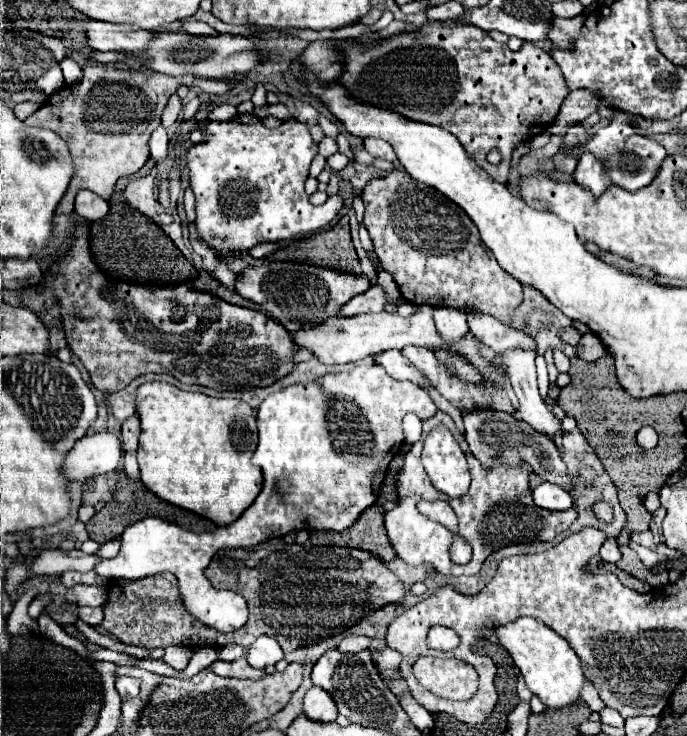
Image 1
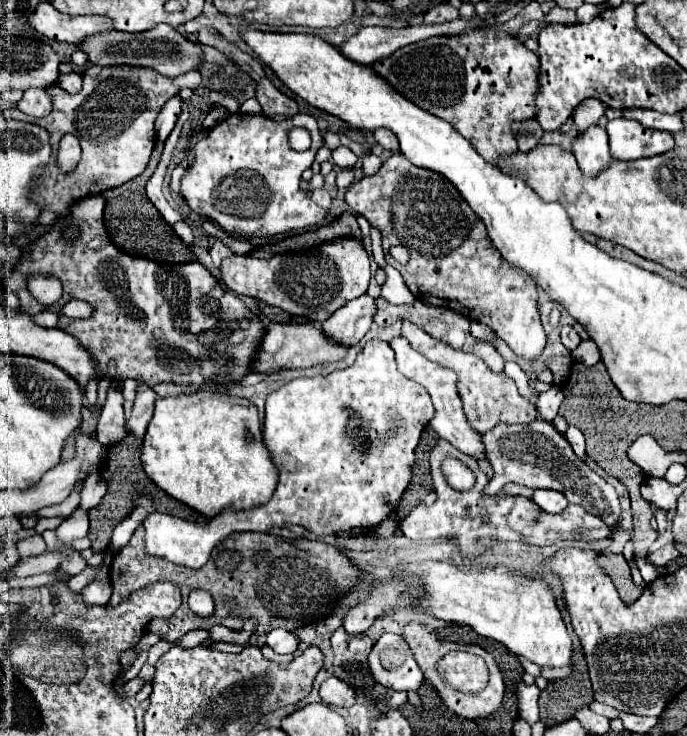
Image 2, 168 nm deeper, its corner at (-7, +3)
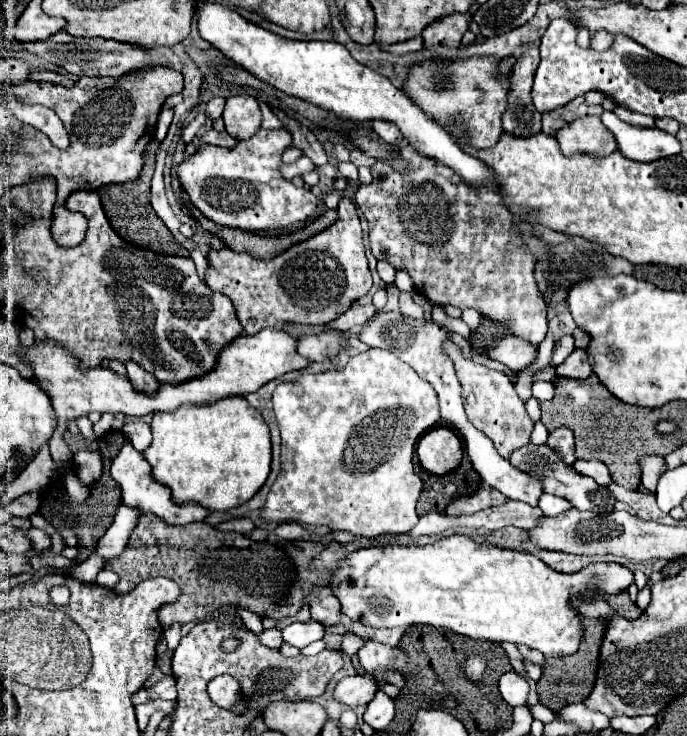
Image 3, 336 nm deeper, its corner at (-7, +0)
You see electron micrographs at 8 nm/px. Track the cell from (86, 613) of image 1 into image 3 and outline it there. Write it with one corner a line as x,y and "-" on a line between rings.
101,570
101,572
97,574
95,584
101,586
101,588
107,588
107,590
113,590
113,588
117,586
117,576
115,576
115,572
111,572
111,570

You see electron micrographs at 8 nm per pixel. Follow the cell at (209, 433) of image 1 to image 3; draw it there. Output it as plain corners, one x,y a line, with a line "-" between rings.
227,396
203,406
181,406
173,412
155,412
151,420
153,442
143,452
151,466
153,480
171,488
175,504
195,502
207,510
231,510
249,502
265,484
271,472
271,438
269,428
257,408
243,396

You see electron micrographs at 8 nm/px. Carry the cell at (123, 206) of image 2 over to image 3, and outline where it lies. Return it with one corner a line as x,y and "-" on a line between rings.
153,140
147,146
147,156
145,156
145,166
143,172
139,176
139,180
135,182
127,182
127,184
111,184
111,186
103,186
101,188
101,204
105,208
107,220
111,224
111,228
125,240
131,244
137,244
141,248
159,252
159,254
167,254
167,256
189,256
189,250
185,250
175,236
167,230
167,226
161,222
161,218
155,214
155,210
151,208
149,202
149,194
151,194
151,176
155,170
155,152
159,148
159,142

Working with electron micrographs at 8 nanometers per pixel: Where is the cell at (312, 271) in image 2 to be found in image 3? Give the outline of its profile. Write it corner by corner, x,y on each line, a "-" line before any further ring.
339,208
339,220
337,224
327,228
327,232
321,232
319,236
313,236
311,240
305,240
303,244
295,244
295,248
289,248
287,252
275,256
269,262
257,260
253,256
237,254
229,248
213,250
207,256
207,260
209,260
209,268
205,274
205,284
221,294
227,294
233,300
237,318
243,324
247,334
253,334
265,326
281,328
285,322
329,324
331,320
347,312
349,306
361,296
365,296
373,286
371,270
367,266
357,208

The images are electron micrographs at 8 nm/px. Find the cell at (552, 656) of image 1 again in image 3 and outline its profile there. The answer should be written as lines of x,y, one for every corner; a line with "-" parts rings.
455,534
429,546
385,544
361,548
341,560
333,578
333,592
341,602
343,614
365,626
395,628
429,624
475,640
525,644
539,650
547,658
559,658
577,652
583,634
579,614
569,608
569,594
573,598
577,592
575,588
583,588
583,594
615,594
627,590
631,582
633,572
619,564
591,564
581,572
561,574
531,554
503,550
491,544
477,544
469,536

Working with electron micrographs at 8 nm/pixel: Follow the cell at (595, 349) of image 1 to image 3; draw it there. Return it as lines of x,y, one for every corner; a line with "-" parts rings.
575,350
559,368
557,368
557,374
563,376
563,378
587,378
591,376
593,368
587,360
587,350

